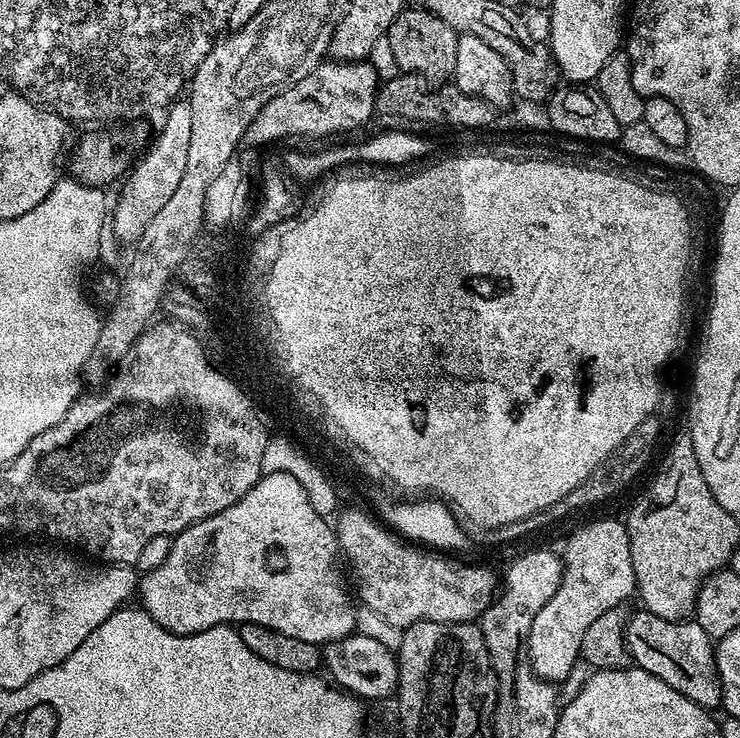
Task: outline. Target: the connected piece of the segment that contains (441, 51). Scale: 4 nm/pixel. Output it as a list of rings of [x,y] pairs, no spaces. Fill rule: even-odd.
[[[408,6],[398,14],[398,18],[394,18],[394,22],[388,27],[387,36],[401,73],[411,74],[425,85],[440,86],[452,80],[454,62],[458,55],[457,35],[453,28],[442,22],[442,18],[421,8]]]

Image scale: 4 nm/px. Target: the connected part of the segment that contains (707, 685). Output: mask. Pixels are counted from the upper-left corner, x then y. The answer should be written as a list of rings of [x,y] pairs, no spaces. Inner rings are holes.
[[[637,610],[636,613],[633,611],[628,617],[628,625],[624,627],[624,641],[628,643],[628,654],[635,667],[662,678],[662,682],[666,682],[666,686],[674,686],[674,690],[678,690],[678,694],[690,698],[690,702],[694,702],[698,706],[709,710],[720,708],[720,683],[712,653],[714,641],[711,636],[706,634],[706,630],[702,630],[702,626],[696,624],[695,619],[667,620],[643,610]]]

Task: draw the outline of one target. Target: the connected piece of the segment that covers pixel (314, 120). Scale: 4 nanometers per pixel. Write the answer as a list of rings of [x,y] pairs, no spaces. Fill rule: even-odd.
[[[338,60],[335,62],[321,62],[316,65],[312,71],[300,76],[298,79],[292,81],[288,87],[278,93],[274,98],[270,98],[270,102],[266,102],[266,106],[262,106],[262,110],[258,110],[258,114],[254,118],[254,122],[248,127],[248,134],[246,137],[247,143],[252,144],[272,144],[275,140],[284,140],[287,136],[332,136],[328,138],[336,138],[339,132],[352,132],[355,128],[360,128],[367,122],[371,116],[376,112],[376,90],[378,87],[378,77],[371,65],[363,60]]]

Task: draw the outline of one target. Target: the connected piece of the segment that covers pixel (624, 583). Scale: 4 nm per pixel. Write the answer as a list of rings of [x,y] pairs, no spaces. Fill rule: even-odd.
[[[592,520],[584,524],[564,544],[562,582],[554,598],[538,610],[528,635],[528,661],[534,674],[543,680],[561,682],[581,659],[580,647],[586,630],[606,610],[619,608],[636,592],[634,562],[630,558],[630,538],[625,521]]]

